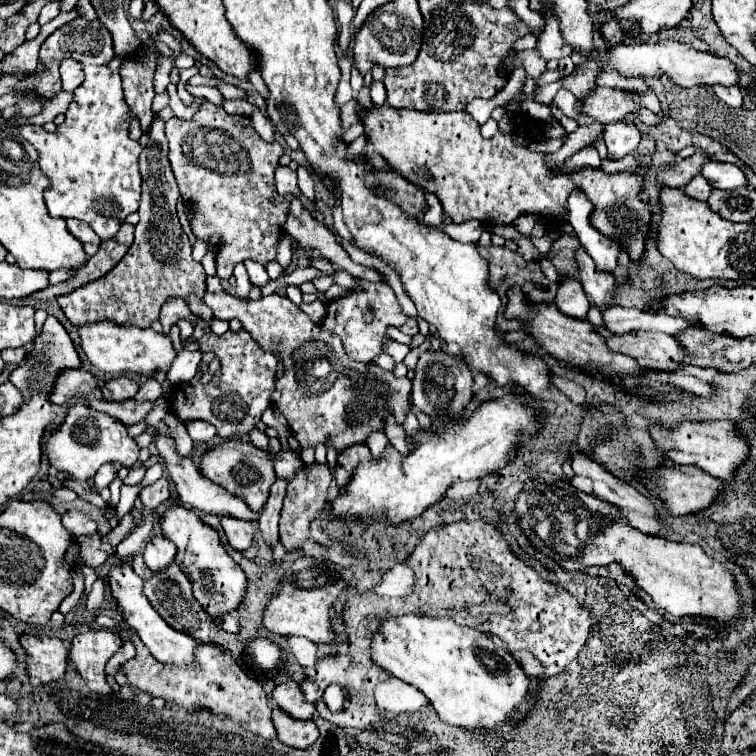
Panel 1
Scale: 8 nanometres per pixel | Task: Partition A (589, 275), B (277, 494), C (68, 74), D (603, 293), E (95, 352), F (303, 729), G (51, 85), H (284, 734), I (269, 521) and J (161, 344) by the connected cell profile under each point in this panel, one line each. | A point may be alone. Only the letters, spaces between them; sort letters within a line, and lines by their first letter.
A D
B I
C
E J
F H
G

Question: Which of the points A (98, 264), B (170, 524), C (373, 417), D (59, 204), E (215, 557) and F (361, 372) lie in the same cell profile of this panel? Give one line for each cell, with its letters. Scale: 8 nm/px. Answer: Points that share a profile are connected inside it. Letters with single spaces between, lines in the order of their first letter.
A
B E
C F
D

